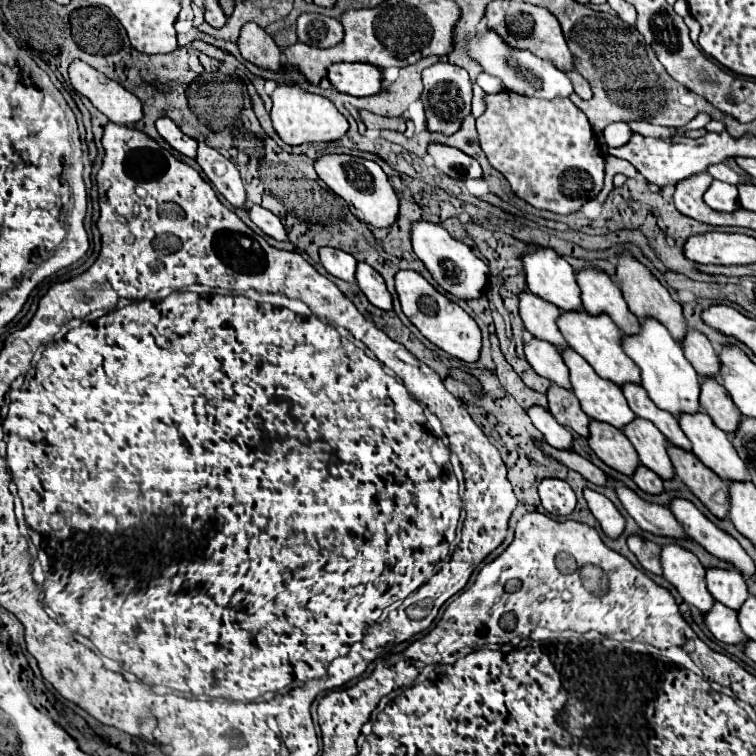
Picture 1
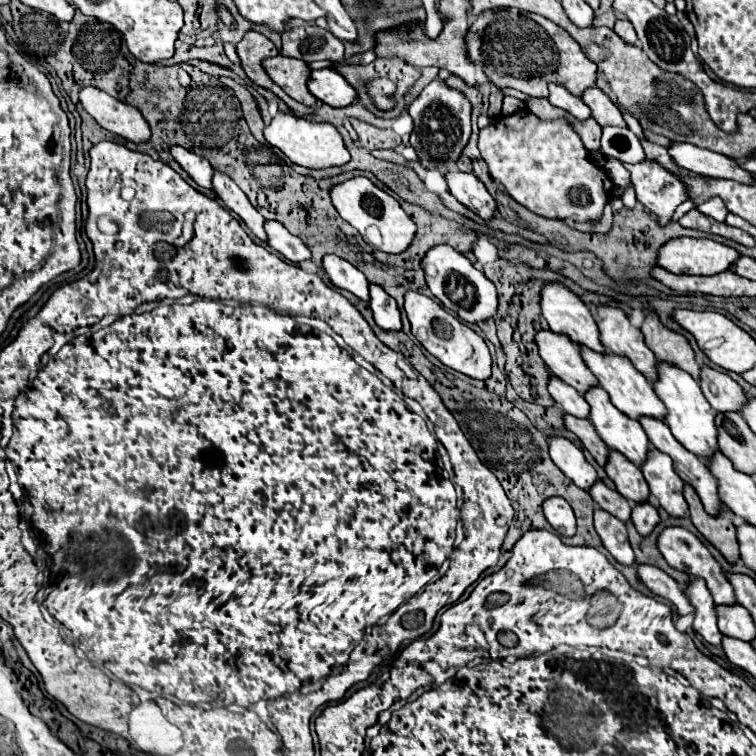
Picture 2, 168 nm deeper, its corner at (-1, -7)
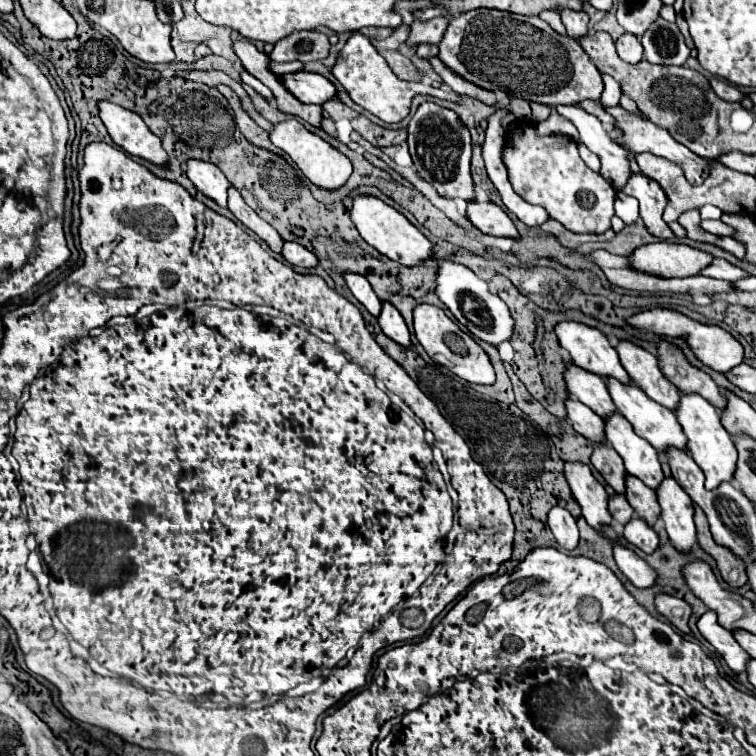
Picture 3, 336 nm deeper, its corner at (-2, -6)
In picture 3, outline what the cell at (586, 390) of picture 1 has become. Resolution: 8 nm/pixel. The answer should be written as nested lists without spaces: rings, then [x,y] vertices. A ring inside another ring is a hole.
[[[620,413],[606,421],[606,441],[624,459],[626,471],[630,475],[638,477],[654,491],[660,487],[664,473],[658,461],[658,451],[654,451],[646,439],[634,433],[632,425]]]

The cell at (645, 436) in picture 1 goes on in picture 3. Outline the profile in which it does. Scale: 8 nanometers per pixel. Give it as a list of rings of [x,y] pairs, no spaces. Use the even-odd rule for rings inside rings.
[[[666,477],[656,495],[670,545],[680,553],[690,553],[696,545],[692,499],[682,491],[682,487],[678,487],[678,483],[674,483],[674,477]]]

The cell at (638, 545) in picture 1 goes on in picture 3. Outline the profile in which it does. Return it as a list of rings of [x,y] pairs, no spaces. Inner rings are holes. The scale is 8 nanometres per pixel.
[[[660,593],[656,597],[656,607],[658,607],[658,613],[664,615],[676,629],[680,629],[682,633],[690,633],[690,627],[688,627],[688,619],[690,619],[690,605],[678,597],[672,597],[672,595],[666,595],[666,593]]]

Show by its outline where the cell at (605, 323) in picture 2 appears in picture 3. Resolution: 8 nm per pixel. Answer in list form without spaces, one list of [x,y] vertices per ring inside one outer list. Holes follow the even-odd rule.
[[[628,341],[618,343],[616,351],[632,381],[650,399],[654,399],[656,403],[660,403],[670,411],[678,409],[680,391],[662,375],[662,371],[658,369],[658,359],[654,355],[650,355],[642,347],[636,347],[634,343],[628,343]]]

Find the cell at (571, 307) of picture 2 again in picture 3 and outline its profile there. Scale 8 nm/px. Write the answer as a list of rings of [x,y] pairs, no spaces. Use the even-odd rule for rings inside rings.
[[[564,321],[558,325],[556,335],[560,339],[560,345],[570,353],[572,361],[578,367],[600,375],[602,379],[614,377],[624,385],[632,383],[630,375],[618,359],[616,349],[598,329],[574,321]]]

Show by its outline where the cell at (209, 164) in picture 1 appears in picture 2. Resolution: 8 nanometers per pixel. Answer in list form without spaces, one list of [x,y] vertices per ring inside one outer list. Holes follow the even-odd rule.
[[[215,170],[211,184],[213,184],[213,192],[225,202],[225,206],[231,208],[259,240],[265,240],[265,230],[263,230],[265,218],[255,210],[255,206],[249,202],[243,190],[221,170]]]

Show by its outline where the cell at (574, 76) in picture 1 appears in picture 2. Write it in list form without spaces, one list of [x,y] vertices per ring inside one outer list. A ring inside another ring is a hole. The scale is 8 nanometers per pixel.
[[[595,86],[587,88],[581,94],[581,100],[591,108],[593,118],[601,124],[601,126],[625,126],[625,120],[621,116],[621,112],[615,108],[615,104]]]

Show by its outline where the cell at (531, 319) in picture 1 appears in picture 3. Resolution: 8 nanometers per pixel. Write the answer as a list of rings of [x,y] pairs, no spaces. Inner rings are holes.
[[[568,365],[566,383],[572,399],[578,399],[586,407],[590,407],[602,419],[610,419],[616,413],[616,405],[612,403],[606,383],[598,375],[590,375],[576,365]]]

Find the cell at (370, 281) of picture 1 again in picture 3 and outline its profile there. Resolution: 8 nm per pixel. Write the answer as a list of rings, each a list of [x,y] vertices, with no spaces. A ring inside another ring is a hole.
[[[382,303],[382,313],[378,317],[378,323],[382,327],[382,331],[392,339],[396,341],[398,345],[402,347],[412,347],[412,341],[410,341],[410,331],[402,319],[402,315],[398,313],[398,309],[390,303]]]

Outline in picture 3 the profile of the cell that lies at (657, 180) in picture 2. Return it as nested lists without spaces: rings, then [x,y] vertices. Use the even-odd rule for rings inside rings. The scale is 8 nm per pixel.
[[[634,173],[630,177],[630,183],[622,189],[626,195],[632,195],[640,203],[640,217],[646,225],[646,229],[658,237],[658,239],[672,239],[674,233],[662,219],[662,211],[666,207],[666,195],[658,183],[652,179],[646,179],[642,173]]]

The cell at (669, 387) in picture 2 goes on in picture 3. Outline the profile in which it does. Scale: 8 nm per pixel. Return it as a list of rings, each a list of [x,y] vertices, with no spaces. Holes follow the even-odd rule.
[[[682,395],[676,417],[678,417],[678,423],[682,425],[682,429],[688,437],[690,457],[696,461],[696,465],[706,475],[706,487],[716,489],[720,483],[732,481],[734,471],[736,471],[738,451],[734,447],[732,437],[726,433],[726,429],[720,423],[720,413],[700,395]]]

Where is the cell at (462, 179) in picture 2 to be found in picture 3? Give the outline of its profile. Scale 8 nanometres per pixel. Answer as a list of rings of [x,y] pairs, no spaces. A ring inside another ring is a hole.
[[[480,201],[468,203],[468,219],[482,233],[496,235],[496,237],[520,239],[520,235],[518,235],[514,223],[510,221],[510,217],[494,203],[480,203]]]

